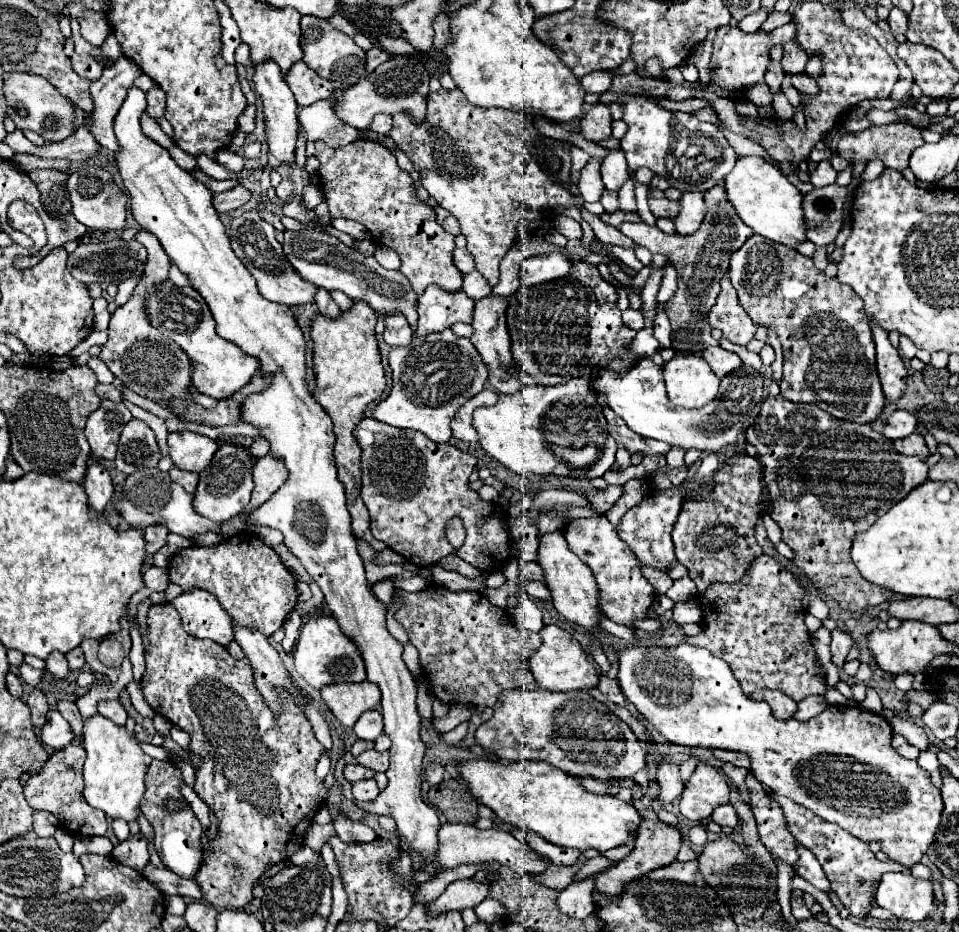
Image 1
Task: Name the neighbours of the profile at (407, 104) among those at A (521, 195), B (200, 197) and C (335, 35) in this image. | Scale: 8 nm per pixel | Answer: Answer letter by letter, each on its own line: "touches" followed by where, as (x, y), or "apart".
A: touches (410, 114)
B: apart
C: touches (353, 84)

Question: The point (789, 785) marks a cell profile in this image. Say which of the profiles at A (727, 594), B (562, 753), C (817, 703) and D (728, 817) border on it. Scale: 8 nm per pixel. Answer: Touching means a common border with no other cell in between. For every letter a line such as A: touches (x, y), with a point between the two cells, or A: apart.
A: touches (725, 661)
B: apart
C: touches (810, 717)
D: apart

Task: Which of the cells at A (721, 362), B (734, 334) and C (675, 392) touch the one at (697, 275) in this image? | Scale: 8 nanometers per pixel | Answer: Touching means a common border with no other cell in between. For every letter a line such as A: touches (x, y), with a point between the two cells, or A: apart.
A: touches (707, 347)
B: touches (715, 301)
C: touches (689, 354)

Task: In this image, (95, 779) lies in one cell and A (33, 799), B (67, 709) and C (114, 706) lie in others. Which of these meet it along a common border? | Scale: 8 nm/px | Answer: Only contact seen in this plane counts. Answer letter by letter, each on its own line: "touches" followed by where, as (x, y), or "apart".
A: touches (82, 768)
B: touches (82, 727)
C: touches (110, 719)

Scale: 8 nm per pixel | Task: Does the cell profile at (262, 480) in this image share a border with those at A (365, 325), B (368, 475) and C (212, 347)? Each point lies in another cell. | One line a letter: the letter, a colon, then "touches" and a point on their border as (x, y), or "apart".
A: apart
B: apart
C: apart

